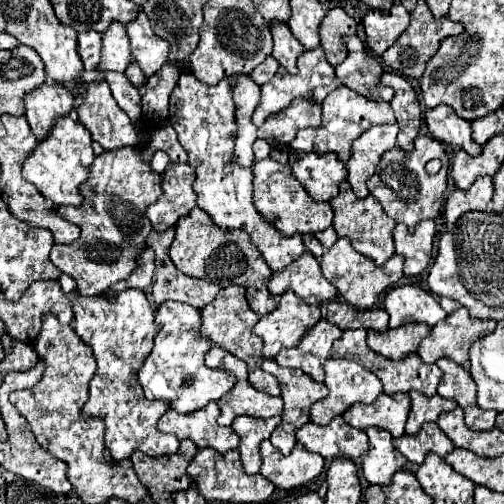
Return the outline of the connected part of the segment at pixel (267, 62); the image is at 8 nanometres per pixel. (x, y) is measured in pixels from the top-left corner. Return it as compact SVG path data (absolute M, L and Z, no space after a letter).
M270 55L270 57L266 57L252 73L250 73L250 77L252 77L252 81L254 83L258 83L258 85L264 85L264 83L268 83L274 75L276 75L276 71L278 71L278 61Z

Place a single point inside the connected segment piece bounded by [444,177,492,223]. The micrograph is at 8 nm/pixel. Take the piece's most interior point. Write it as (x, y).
(477, 198)

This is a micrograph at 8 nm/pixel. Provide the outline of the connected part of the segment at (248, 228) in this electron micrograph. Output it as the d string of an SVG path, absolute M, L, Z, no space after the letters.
M182 73L174 91L170 93L170 115L168 121L178 133L178 141L188 153L188 163L196 171L196 203L206 211L212 221L224 229L246 231L262 253L264 261L272 271L280 271L298 259L306 249L300 235L284 237L272 225L268 225L252 205L252 171L234 167L232 151L236 141L236 105L232 99L234 87L228 79L222 79L218 85L204 85L192 73Z

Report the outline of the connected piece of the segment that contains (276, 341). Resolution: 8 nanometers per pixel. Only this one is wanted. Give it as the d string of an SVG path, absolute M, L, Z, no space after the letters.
M292 291L278 297L278 307L260 317L254 333L264 339L262 357L274 357L282 347L296 347L304 331L322 317L320 305L308 305L296 299Z

